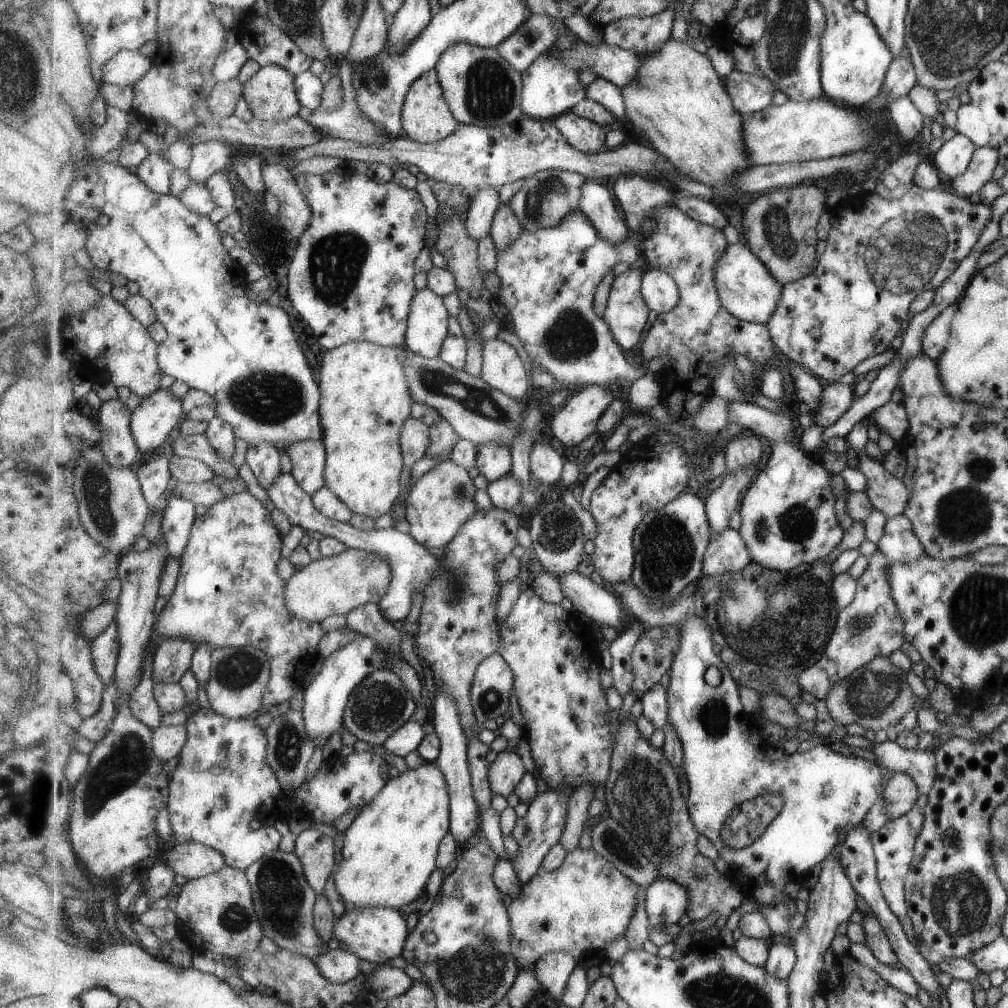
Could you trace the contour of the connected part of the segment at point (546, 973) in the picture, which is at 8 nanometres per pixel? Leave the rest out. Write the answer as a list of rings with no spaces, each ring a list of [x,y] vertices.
[[[553,951],[541,957],[534,966],[537,978],[554,1000],[562,1000],[571,974],[580,964],[572,954]]]

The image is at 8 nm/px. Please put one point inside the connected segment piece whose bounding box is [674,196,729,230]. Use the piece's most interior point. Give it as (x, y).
(703, 210)

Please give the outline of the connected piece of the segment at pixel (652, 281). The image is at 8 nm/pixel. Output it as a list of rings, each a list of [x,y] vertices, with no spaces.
[[[645,269],[642,293],[650,310],[658,314],[673,310],[680,301],[680,288],[675,279],[659,269]]]

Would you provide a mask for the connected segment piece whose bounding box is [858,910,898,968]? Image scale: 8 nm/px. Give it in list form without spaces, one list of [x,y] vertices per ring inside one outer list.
[[[858,910],[862,915],[862,929],[864,930],[864,944],[869,948],[871,954],[877,962],[885,964],[885,966],[894,967],[898,960],[893,954],[891,946],[889,946],[886,934],[883,932],[881,925],[877,922],[875,916],[867,915]]]

